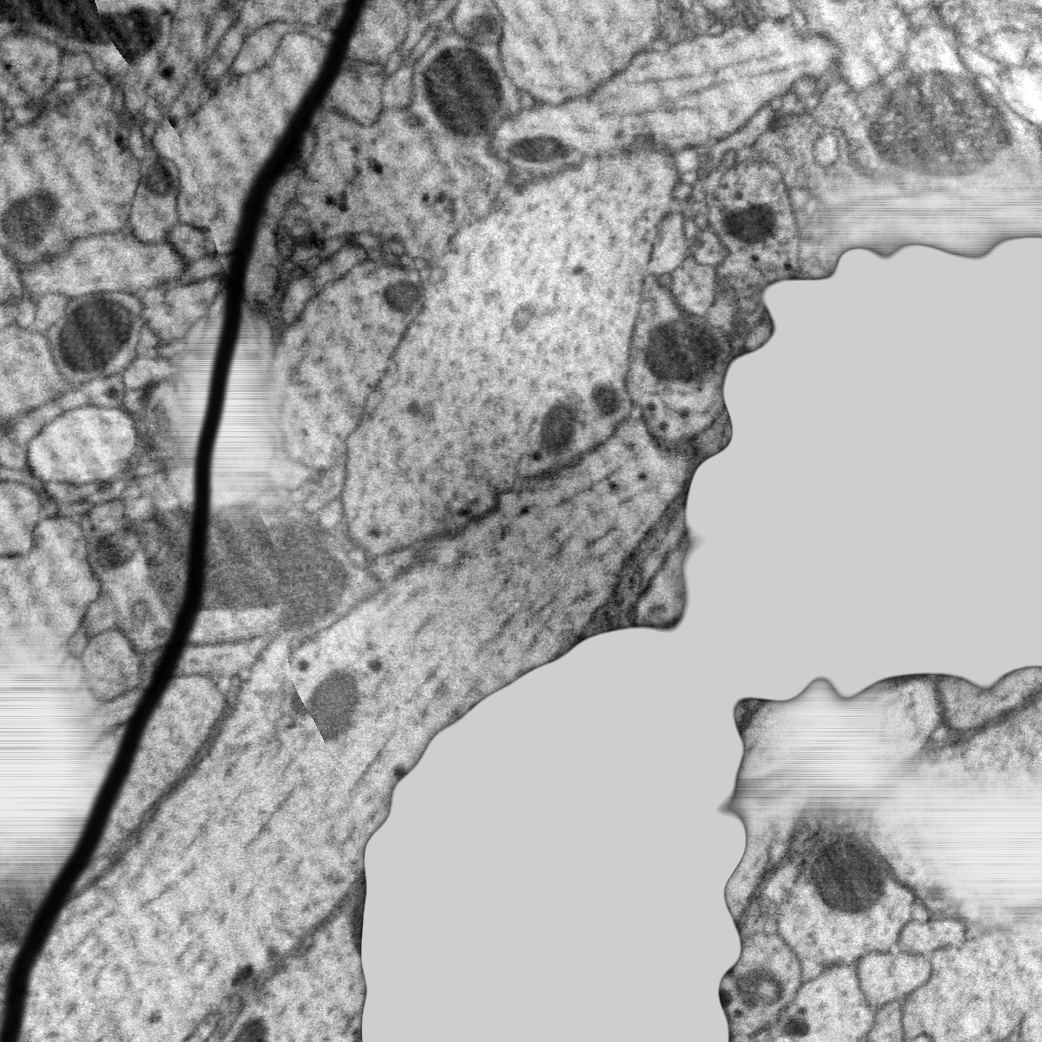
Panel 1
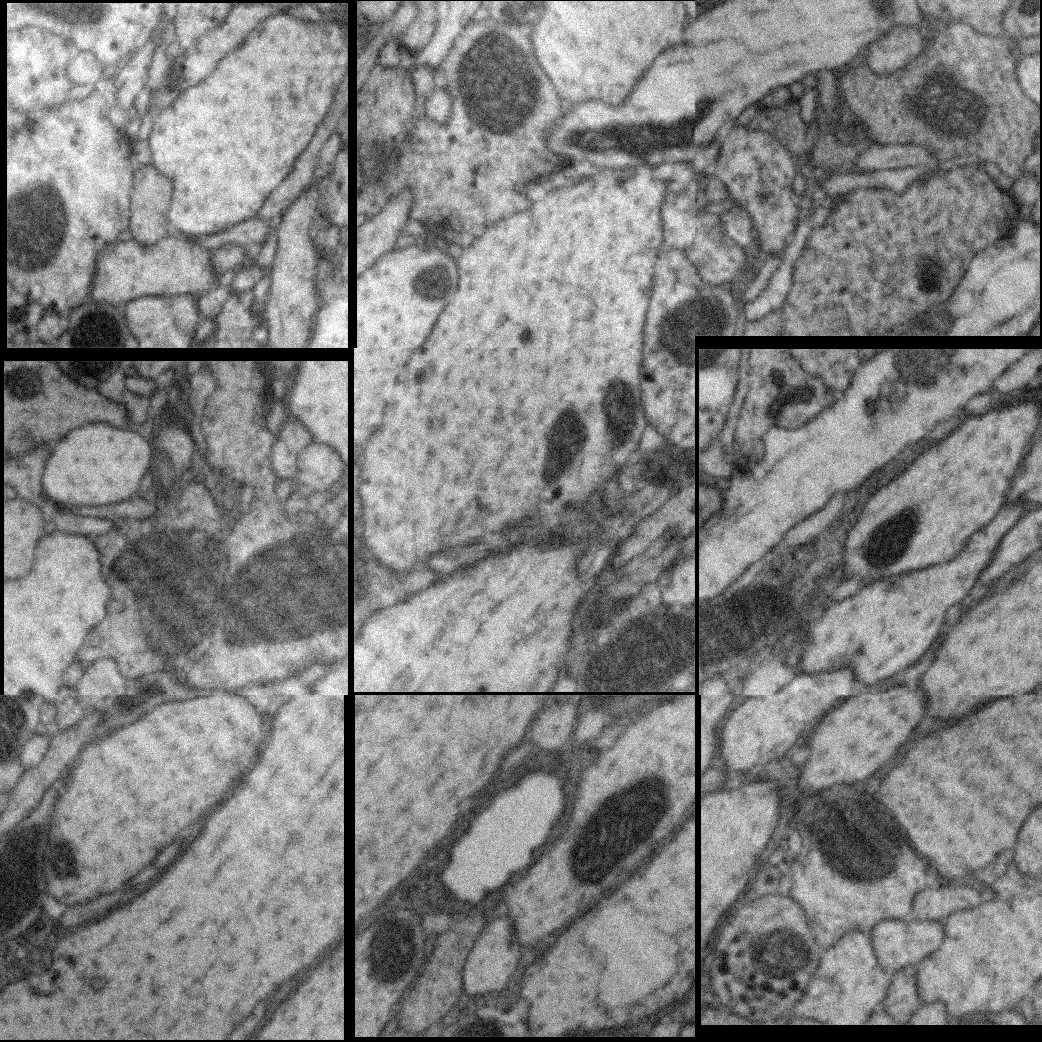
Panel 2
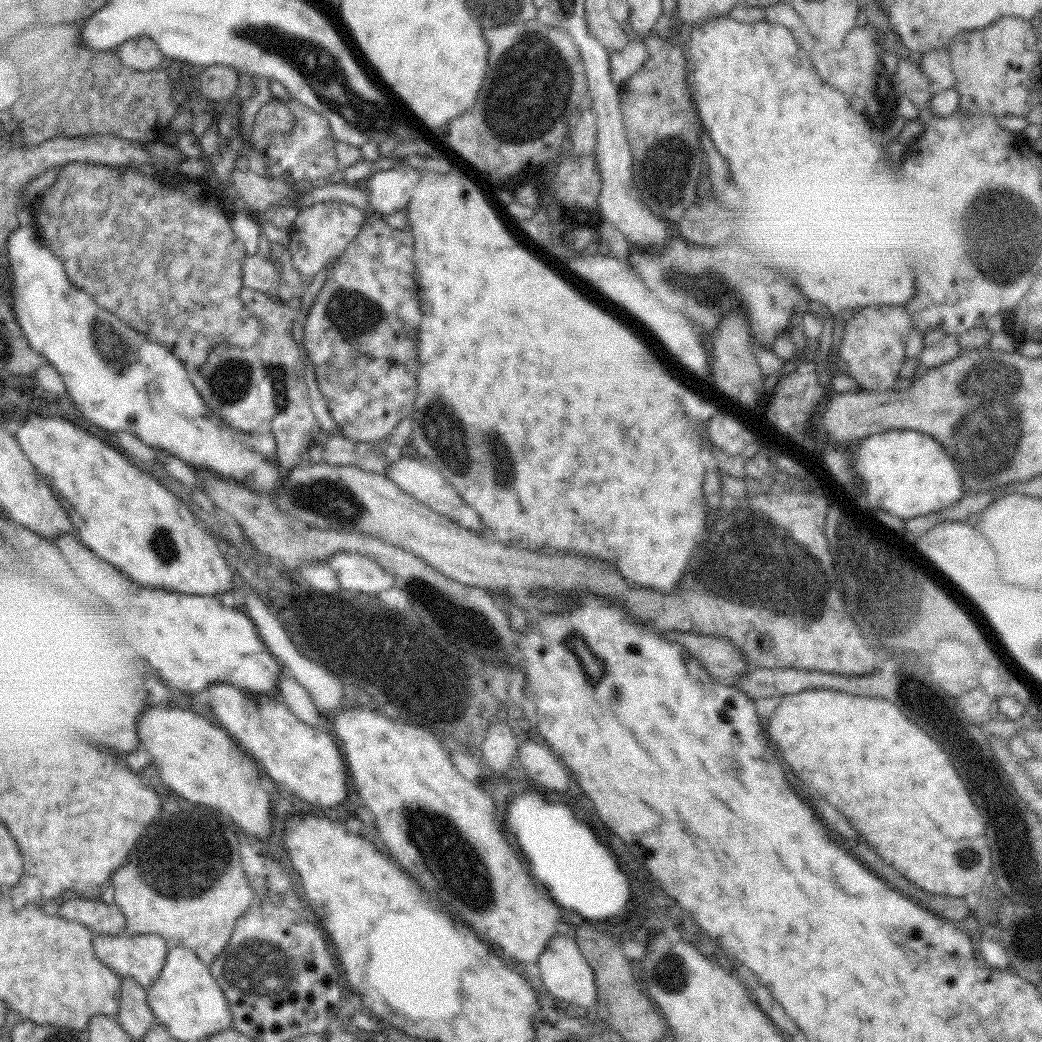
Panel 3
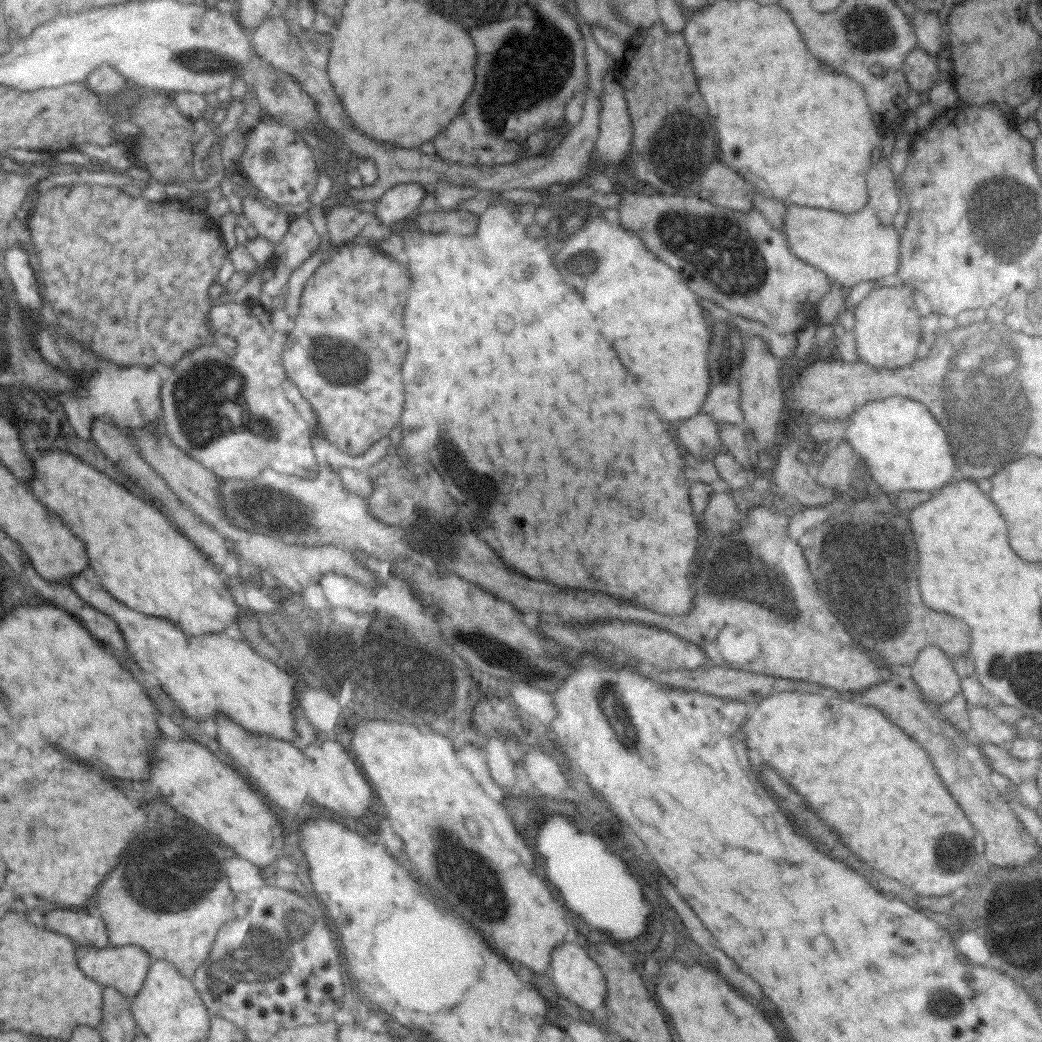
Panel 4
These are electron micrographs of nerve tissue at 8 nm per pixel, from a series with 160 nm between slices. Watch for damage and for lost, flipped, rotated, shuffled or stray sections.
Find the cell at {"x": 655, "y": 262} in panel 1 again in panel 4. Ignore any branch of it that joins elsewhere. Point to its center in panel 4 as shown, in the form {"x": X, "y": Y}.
{"x": 397, "y": 204}

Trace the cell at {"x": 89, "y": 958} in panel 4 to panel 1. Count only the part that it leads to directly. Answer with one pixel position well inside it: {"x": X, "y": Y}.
{"x": 885, "y": 977}

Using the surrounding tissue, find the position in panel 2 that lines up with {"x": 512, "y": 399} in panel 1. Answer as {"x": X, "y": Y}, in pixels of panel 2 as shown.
{"x": 524, "y": 385}

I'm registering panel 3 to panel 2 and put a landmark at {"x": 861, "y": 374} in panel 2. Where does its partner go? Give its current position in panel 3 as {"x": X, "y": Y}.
{"x": 189, "y": 367}

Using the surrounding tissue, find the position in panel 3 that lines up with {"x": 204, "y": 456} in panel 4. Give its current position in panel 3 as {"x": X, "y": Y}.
{"x": 213, "y": 439}

